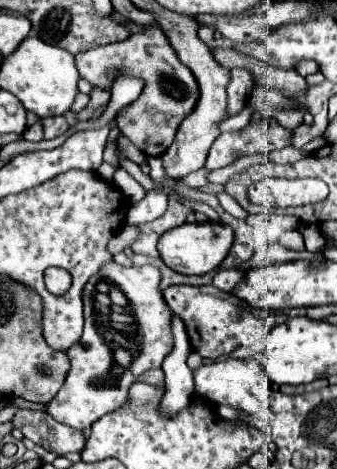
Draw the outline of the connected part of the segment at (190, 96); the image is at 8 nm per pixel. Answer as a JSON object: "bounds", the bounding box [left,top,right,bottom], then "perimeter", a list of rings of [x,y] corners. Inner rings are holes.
{"bounds":[75,26,199,156],"perimeter":[[[145,26],[141,34],[133,34],[121,44],[109,44],[95,50],[79,52],[75,54],[75,64],[79,74],[91,86],[99,86],[105,90],[111,90],[113,86],[113,80],[105,76],[109,68],[121,68],[123,76],[137,76],[145,80],[141,96],[121,112],[121,116],[117,118],[117,126],[121,134],[147,156],[161,156],[171,146],[175,132],[183,122],[183,116],[187,116],[187,112],[195,108],[195,100],[199,100],[199,84],[195,84],[193,72],[179,62],[175,50],[157,26]]]}

